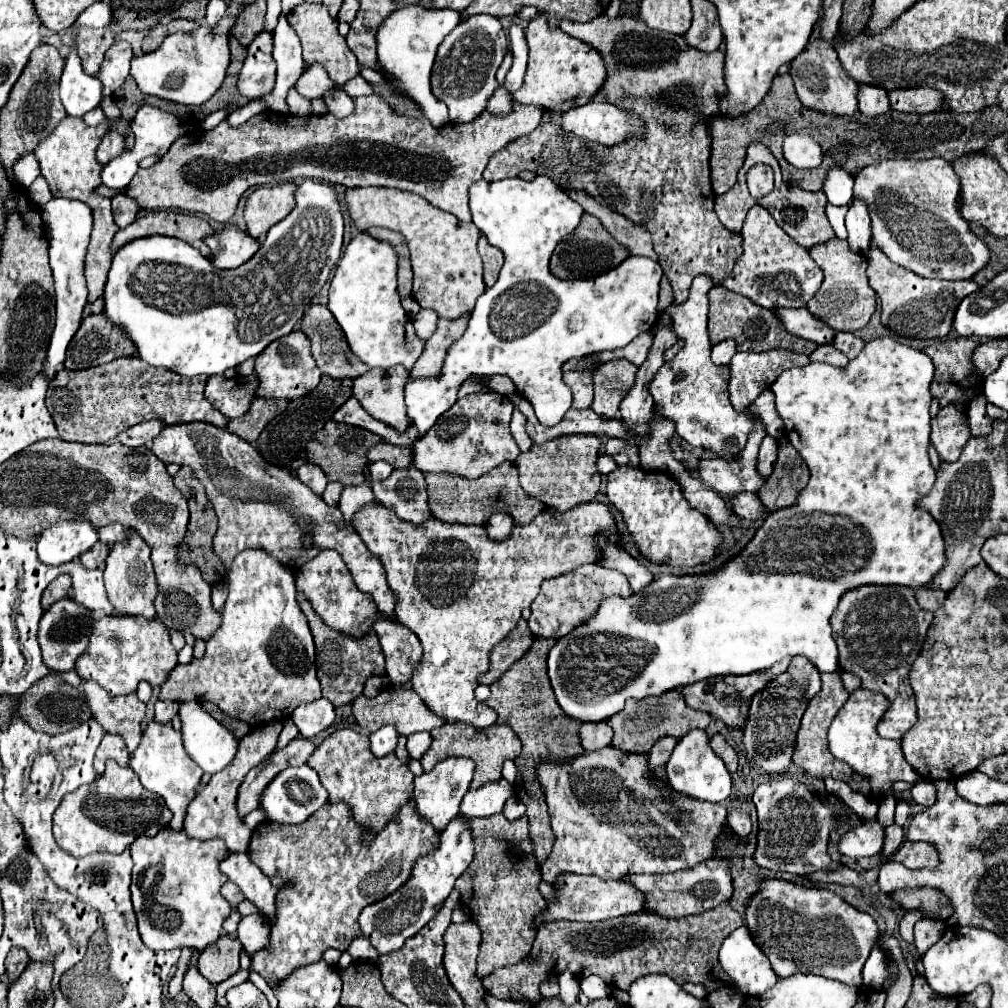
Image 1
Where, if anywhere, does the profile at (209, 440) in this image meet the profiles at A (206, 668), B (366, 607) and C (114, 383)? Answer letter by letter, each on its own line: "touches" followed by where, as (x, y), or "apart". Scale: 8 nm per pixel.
A: touches (266, 552)
B: touches (351, 575)
C: touches (196, 421)

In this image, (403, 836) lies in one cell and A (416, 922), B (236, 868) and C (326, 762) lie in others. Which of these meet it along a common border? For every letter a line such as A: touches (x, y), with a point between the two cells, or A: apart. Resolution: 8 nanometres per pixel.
A: touches (397, 888)
B: touches (261, 870)
C: touches (359, 824)

